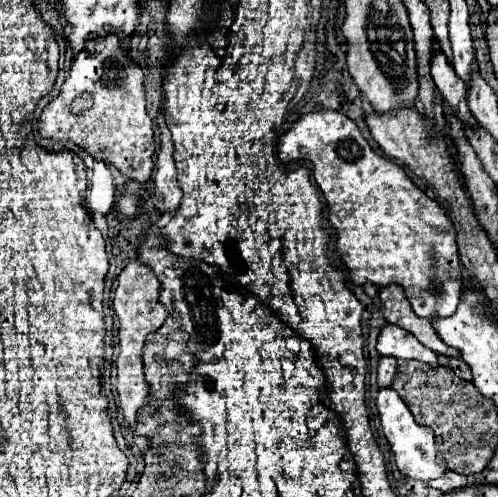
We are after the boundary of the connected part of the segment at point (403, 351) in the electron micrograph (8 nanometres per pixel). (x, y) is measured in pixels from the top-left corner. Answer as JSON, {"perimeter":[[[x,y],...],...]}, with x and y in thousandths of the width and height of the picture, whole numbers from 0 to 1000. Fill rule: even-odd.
{"perimeter":[[[783,650],[771,654],[771,662],[759,678],[755,702],[759,702],[763,714],[783,714],[783,718],[795,718],[795,722],[839,722],[839,726],[859,730],[863,738],[880,738],[880,714],[871,706],[851,698],[819,666],[791,658]]]}

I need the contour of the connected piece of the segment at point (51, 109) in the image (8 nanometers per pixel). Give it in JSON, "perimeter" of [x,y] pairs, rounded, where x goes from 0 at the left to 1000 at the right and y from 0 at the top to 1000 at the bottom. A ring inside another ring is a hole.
{"perimeter":[[[237,70],[177,78],[169,99],[145,119],[141,147],[120,175],[112,199],[104,199],[76,239],[84,276],[108,284],[145,284],[177,304],[189,320],[205,320],[241,340],[269,364],[293,364],[305,348],[305,312],[313,304],[305,239],[293,227],[289,195],[289,143],[241,91]],[[165,191],[185,191],[185,215],[161,231],[141,223],[145,203]]]}

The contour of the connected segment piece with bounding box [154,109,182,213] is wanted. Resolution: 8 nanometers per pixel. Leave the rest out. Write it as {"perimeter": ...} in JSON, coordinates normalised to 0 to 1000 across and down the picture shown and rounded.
{"perimeter":[[[325,219],[317,227],[317,256],[325,264],[325,288],[321,288],[321,308],[317,308],[313,340],[309,340],[309,368],[313,368],[309,412],[313,412],[313,421],[321,429],[333,429],[333,425],[357,421],[357,412],[365,404],[365,380],[361,380],[357,360],[353,360],[349,288],[345,288],[341,260],[337,260],[337,252],[329,243]]]}

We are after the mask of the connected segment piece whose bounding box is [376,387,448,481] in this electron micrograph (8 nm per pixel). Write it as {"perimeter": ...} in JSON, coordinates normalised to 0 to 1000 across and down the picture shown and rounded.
{"perimeter":[[[783,779],[763,783],[759,799],[755,799],[755,819],[759,819],[759,831],[763,831],[767,867],[771,867],[779,891],[787,899],[795,936],[815,960],[843,964],[843,968],[863,968],[863,964],[888,960],[900,948],[900,936],[896,936],[888,911],[880,907],[871,863],[859,859],[859,855],[835,851],[831,835],[823,831],[815,811],[803,803],[803,795],[791,783],[783,783]]]}

